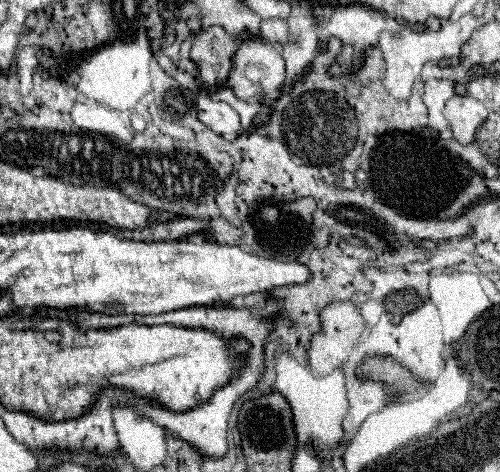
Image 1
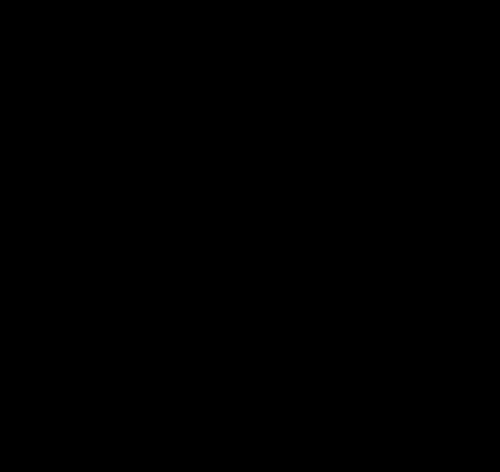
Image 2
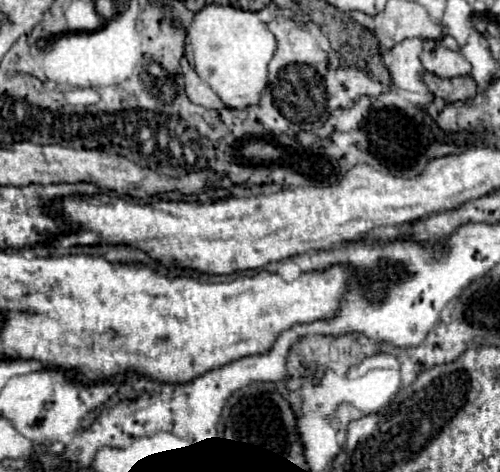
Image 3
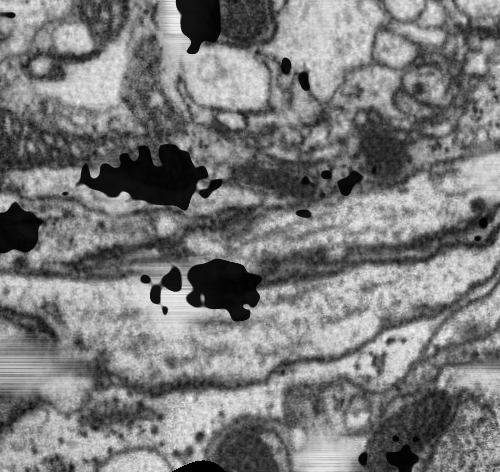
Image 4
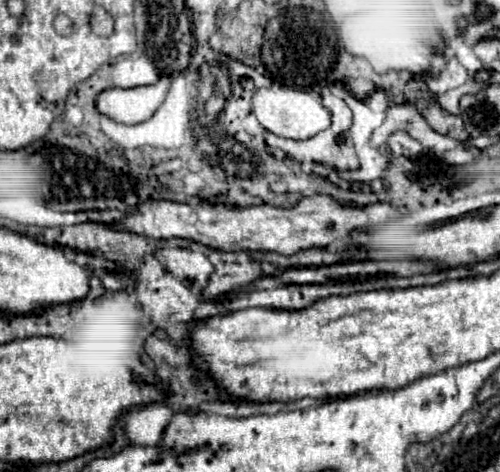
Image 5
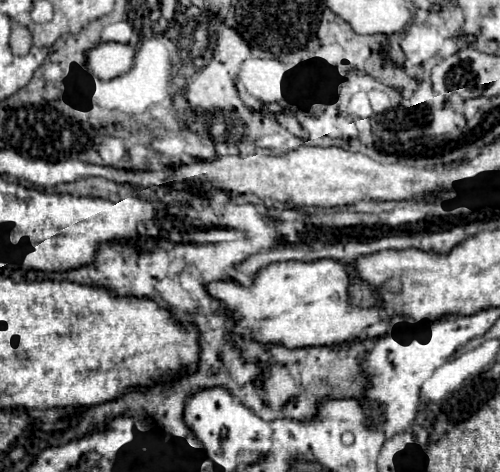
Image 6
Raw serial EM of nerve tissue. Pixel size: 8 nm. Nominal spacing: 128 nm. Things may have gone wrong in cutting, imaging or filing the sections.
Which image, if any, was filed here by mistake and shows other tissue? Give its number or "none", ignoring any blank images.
none

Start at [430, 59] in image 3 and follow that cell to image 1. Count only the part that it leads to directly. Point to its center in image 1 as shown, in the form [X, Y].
[465, 114]

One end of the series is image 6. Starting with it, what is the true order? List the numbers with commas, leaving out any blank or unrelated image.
6, 5, 4, 3, 1

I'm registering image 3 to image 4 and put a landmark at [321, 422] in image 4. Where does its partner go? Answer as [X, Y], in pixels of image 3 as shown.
[340, 397]

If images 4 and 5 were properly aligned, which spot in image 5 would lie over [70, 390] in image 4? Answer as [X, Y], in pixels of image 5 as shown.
[136, 424]

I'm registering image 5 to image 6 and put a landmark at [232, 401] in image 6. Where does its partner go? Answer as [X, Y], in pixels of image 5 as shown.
[251, 446]

